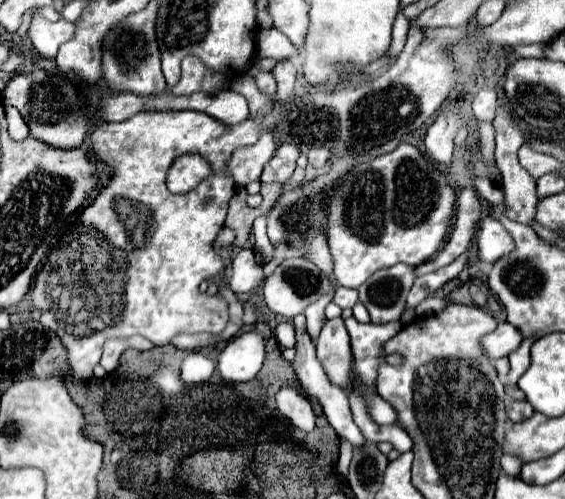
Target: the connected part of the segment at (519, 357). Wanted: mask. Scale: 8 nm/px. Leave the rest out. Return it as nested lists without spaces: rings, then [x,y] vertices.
[[[523,339],[521,347],[519,347],[515,353],[509,355],[511,371],[509,371],[509,375],[505,377],[505,383],[507,383],[507,385],[515,385],[515,383],[519,381],[519,377],[529,369],[529,363],[531,363],[531,359],[529,359],[529,349],[531,349],[533,341],[535,341],[535,339],[531,339],[531,341],[529,341],[529,339]]]

